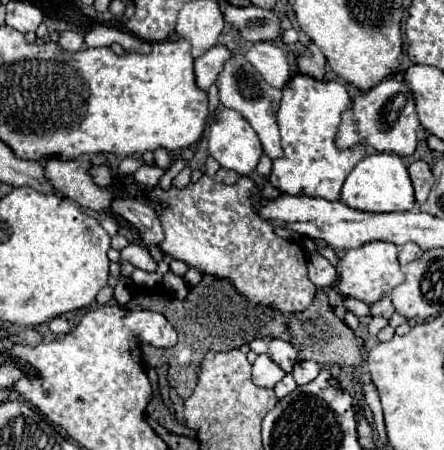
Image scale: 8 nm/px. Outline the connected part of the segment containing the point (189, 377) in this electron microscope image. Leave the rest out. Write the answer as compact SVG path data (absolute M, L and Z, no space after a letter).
M203 275L201 283L191 287L189 295L185 301L175 301L163 293L147 293L147 291L137 291L137 295L129 301L127 309L149 309L163 313L175 327L179 341L175 347L165 349L165 361L169 363L169 385L183 397L187 399L195 385L197 385L197 373L201 367L201 361L207 351L231 351L237 349L251 339L257 337L279 337L291 341L301 359L311 359L319 365L327 367L359 367L363 363L363 339L353 333L339 317L329 307L327 295L317 293L311 309L305 313L295 313L295 315L283 315L279 311L273 311L263 305L253 305L249 303L243 295L239 295L233 285L225 279L217 279L211 275Z

